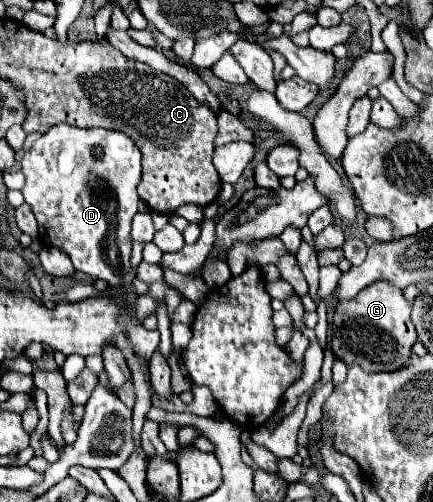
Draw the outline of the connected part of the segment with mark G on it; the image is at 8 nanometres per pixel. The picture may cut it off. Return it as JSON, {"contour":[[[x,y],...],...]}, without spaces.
{"contour":[[[386,281],[368,285],[354,299],[336,305],[332,317],[330,351],[348,367],[360,365],[368,373],[400,369],[412,355],[412,345],[416,343],[416,329],[410,321],[410,309],[412,305],[394,285]]]}

